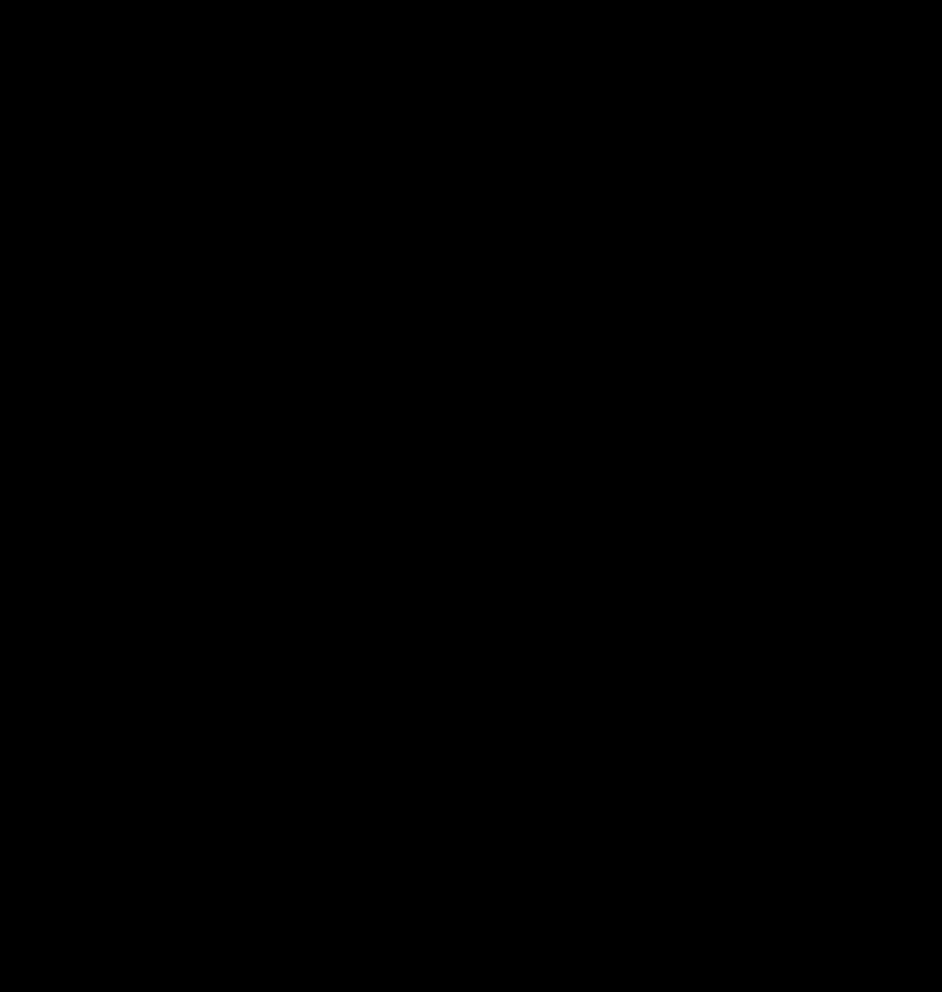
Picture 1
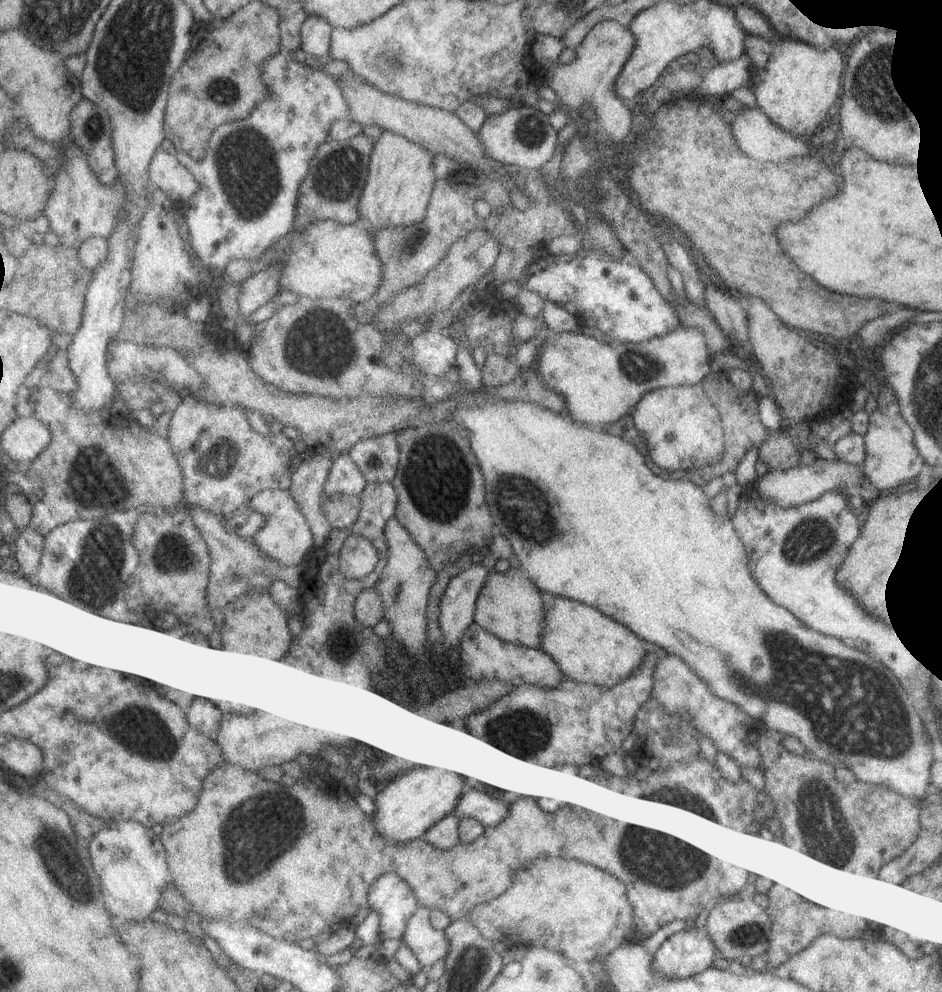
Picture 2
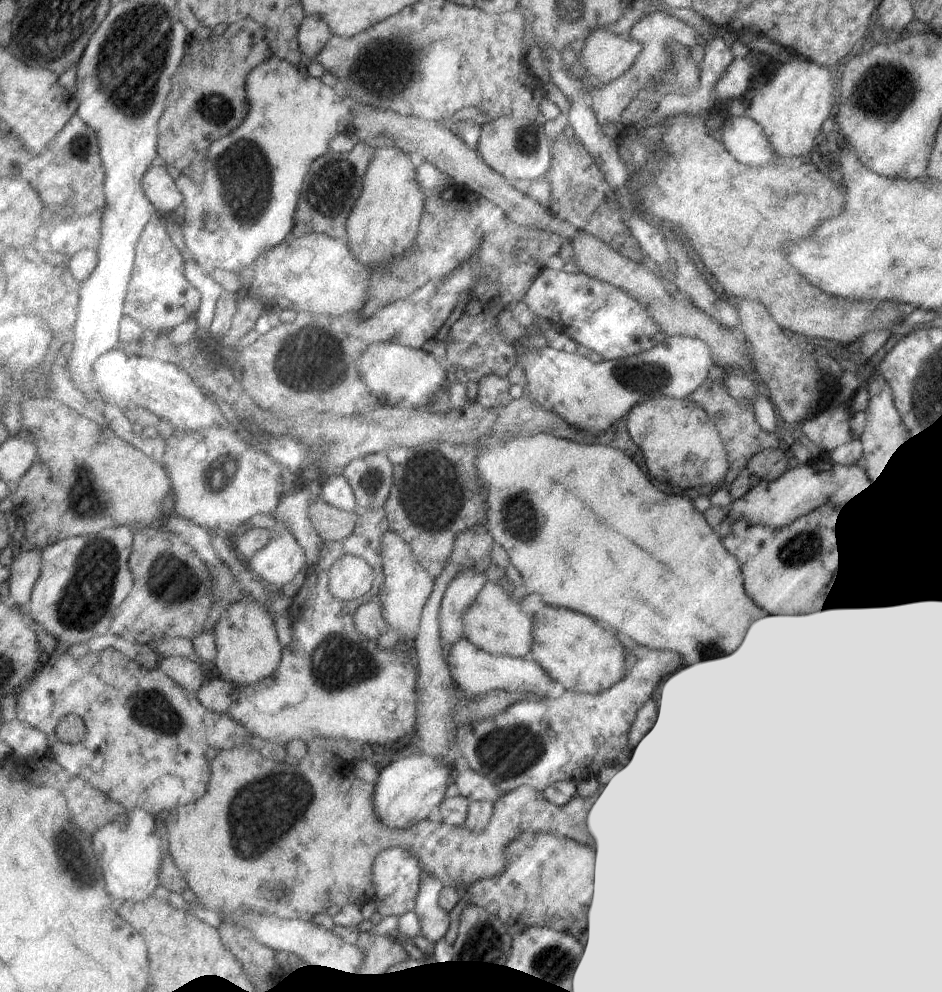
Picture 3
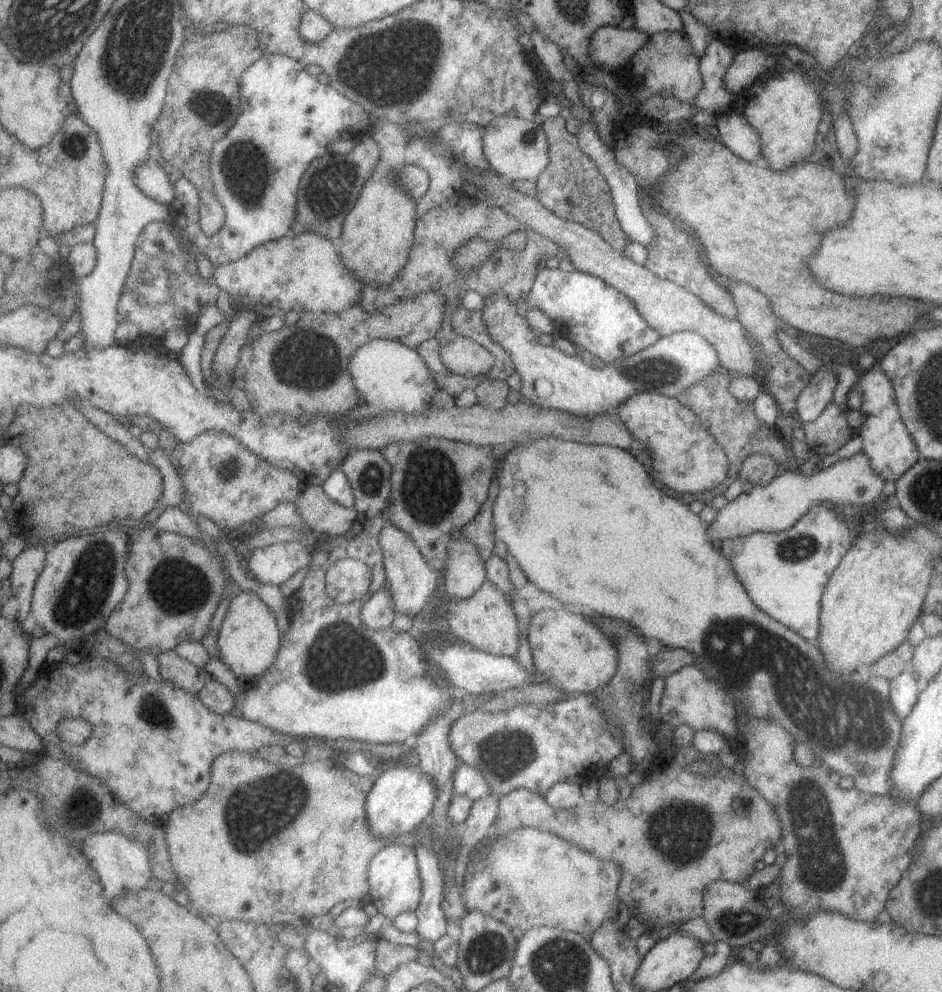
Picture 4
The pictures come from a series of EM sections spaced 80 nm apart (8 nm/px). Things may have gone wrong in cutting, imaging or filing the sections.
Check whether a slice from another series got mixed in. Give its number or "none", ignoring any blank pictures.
none

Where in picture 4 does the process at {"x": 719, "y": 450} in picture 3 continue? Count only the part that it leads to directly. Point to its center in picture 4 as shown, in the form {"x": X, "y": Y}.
{"x": 685, "y": 457}

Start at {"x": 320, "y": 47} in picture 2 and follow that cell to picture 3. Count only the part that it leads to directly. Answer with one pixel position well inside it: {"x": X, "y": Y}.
{"x": 314, "y": 36}

